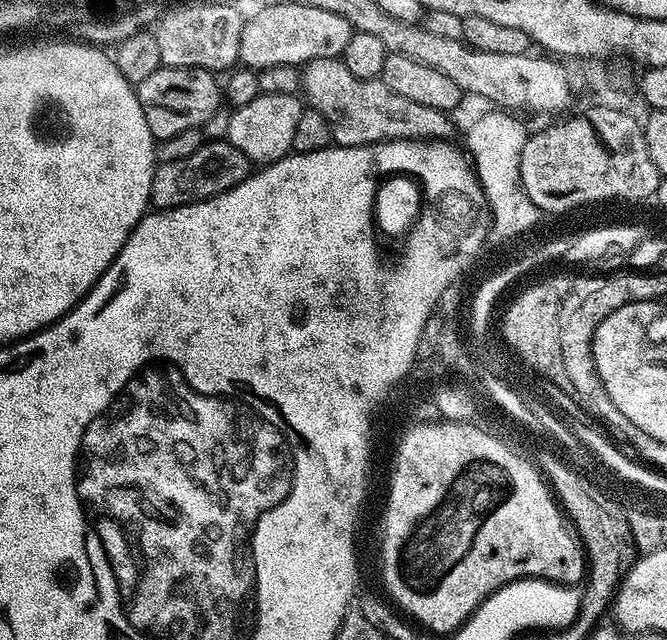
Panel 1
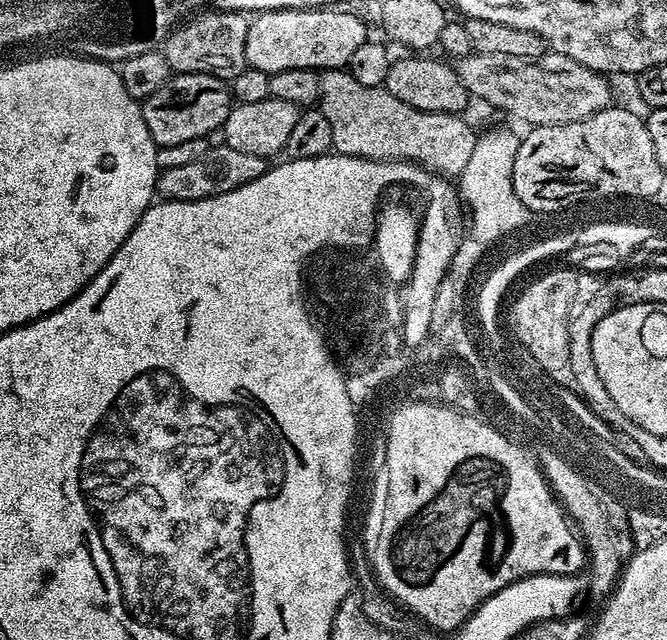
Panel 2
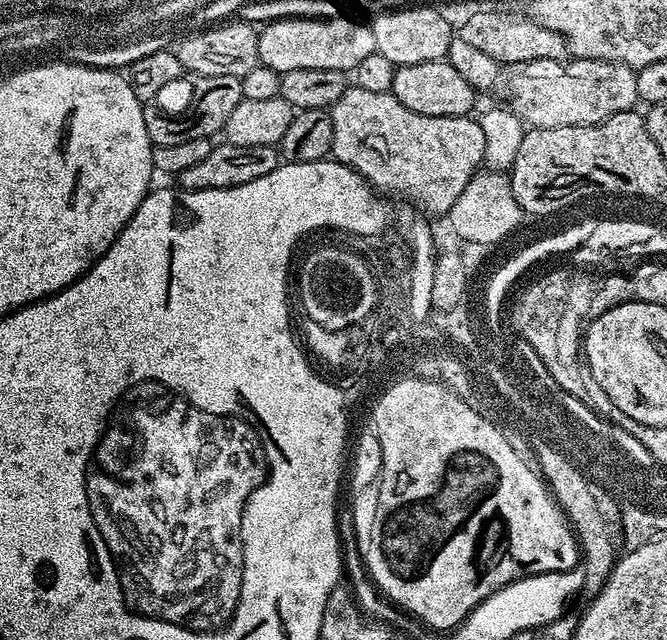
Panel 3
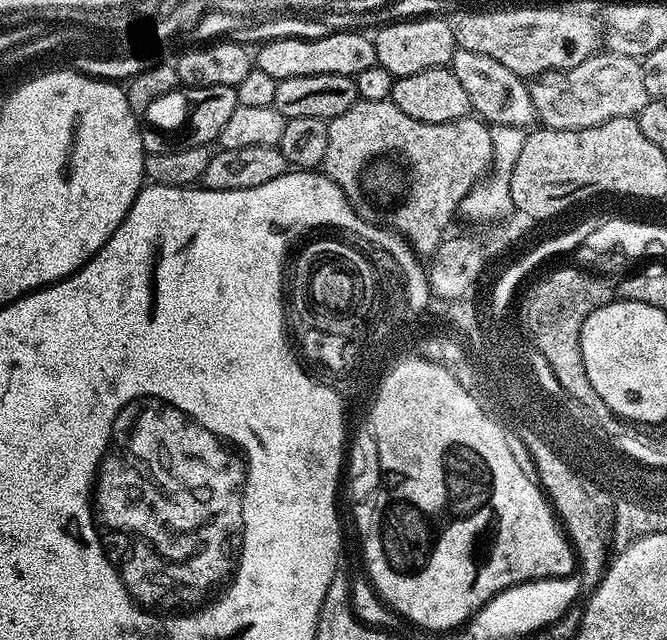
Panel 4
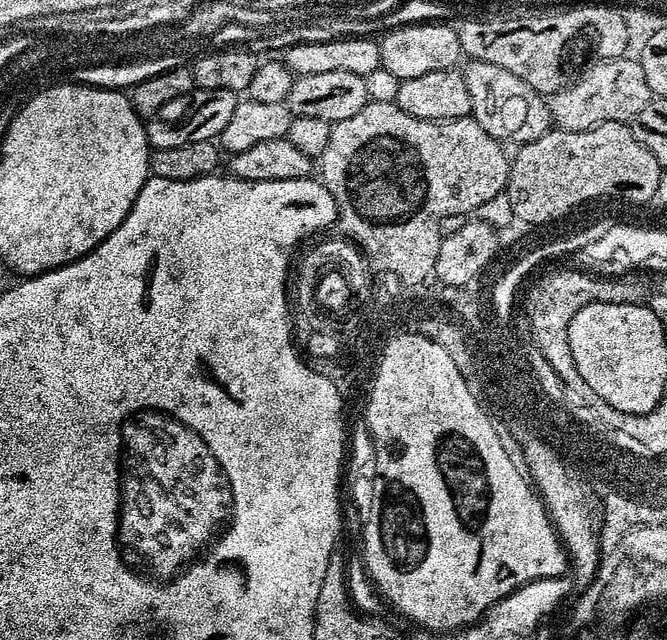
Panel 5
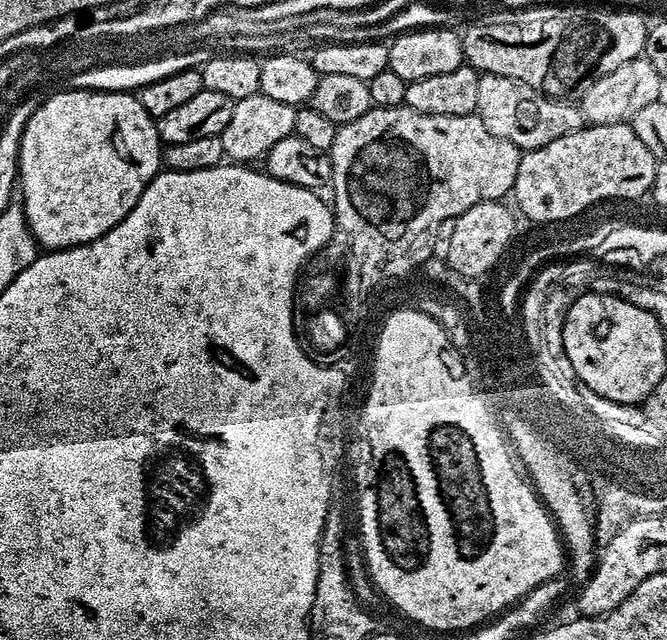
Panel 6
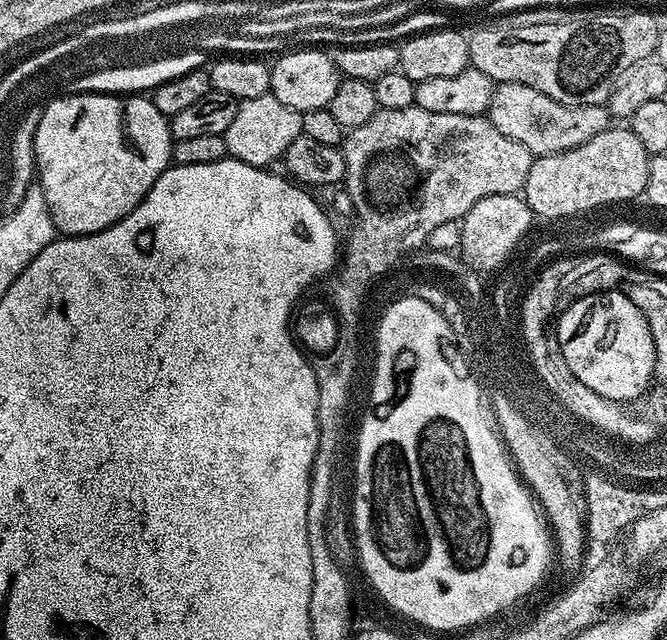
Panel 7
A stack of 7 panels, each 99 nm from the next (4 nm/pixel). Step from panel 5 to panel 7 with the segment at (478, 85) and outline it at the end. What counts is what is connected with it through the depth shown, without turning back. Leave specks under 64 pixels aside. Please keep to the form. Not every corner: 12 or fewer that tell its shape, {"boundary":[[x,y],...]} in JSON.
{"boundary":[[518,82],[493,87],[494,130],[533,157],[582,146],[604,104],[559,104]]}

